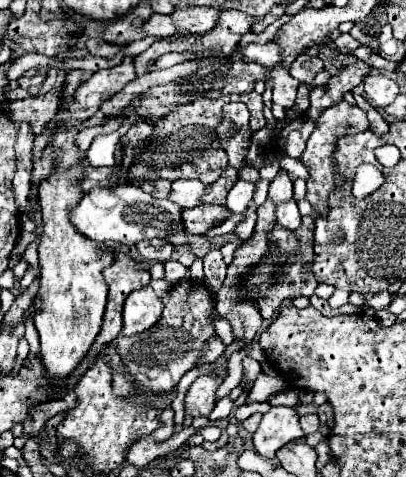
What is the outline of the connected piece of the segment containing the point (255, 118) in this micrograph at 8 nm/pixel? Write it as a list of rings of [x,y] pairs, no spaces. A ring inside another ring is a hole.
[[[255,91],[247,95],[223,95],[219,99],[201,97],[185,105],[175,105],[165,117],[155,121],[153,133],[135,149],[133,163],[127,171],[127,181],[131,185],[143,185],[143,181],[157,181],[157,179],[167,179],[171,183],[177,179],[199,179],[205,185],[215,183],[227,167],[227,153],[223,151],[223,145],[215,129],[223,121],[221,109],[229,101],[241,101],[249,107],[251,131],[259,131],[265,127],[263,97]]]

